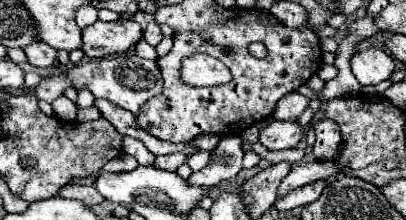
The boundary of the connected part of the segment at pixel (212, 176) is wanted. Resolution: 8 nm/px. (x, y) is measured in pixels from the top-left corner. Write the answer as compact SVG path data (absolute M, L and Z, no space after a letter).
M222 138L214 148L214 156L210 158L208 166L200 172L194 172L188 182L192 186L216 186L222 180L230 180L242 170L242 156L244 150L240 138Z

